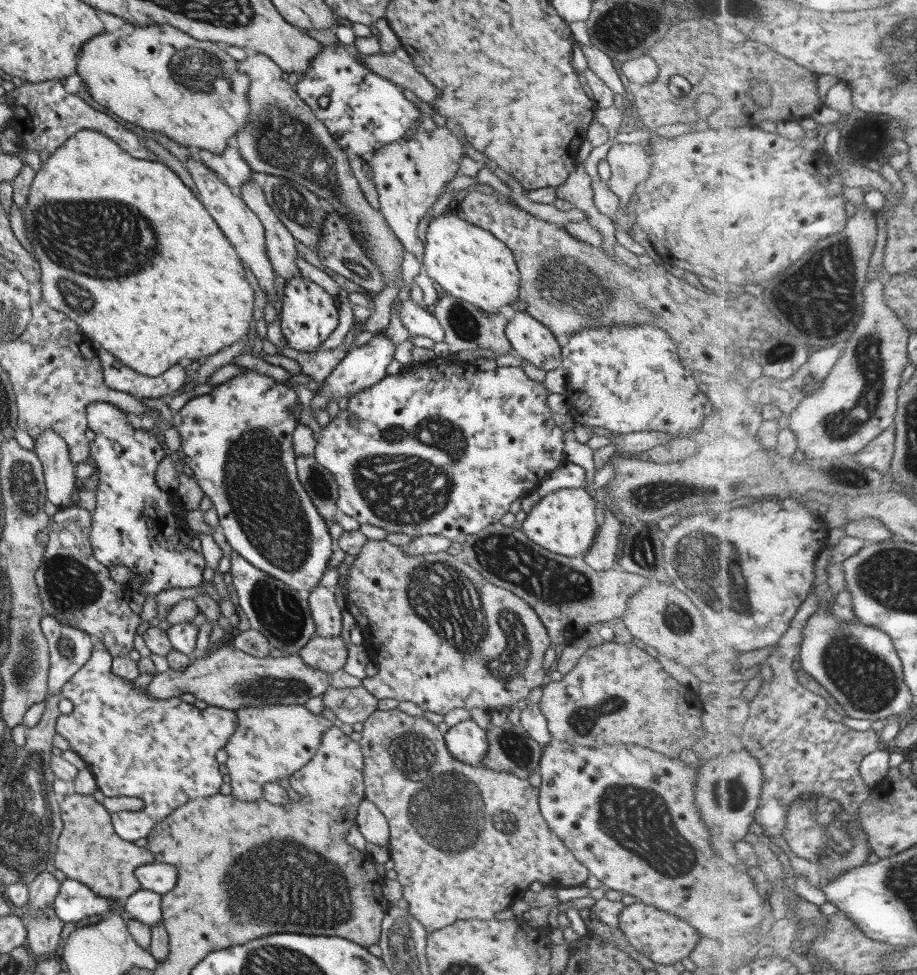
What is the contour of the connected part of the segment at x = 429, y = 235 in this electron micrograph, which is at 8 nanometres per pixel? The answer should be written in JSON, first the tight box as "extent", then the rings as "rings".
{"extent":[422,214,520,315],"rings":[[[442,214],[429,221],[425,231],[422,266],[422,272],[433,280],[440,293],[451,295],[454,301],[477,307],[487,315],[506,312],[509,304],[518,298],[520,274],[507,246],[499,242],[487,230],[468,223],[459,214]]]}

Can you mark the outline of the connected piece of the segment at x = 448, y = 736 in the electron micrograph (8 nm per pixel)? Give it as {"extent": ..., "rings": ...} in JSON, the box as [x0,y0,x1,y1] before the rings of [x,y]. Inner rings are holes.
{"extent":[442,719,488,766],"rings":[[[471,719],[451,726],[442,734],[446,751],[459,762],[481,766],[488,749],[485,731]]]}

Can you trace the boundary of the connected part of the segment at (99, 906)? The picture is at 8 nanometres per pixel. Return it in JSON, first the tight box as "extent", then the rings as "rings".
{"extent":[51,878,126,924],"rings":[[[69,878],[64,879],[58,886],[58,891],[53,899],[51,907],[57,915],[57,918],[65,924],[67,924],[67,922],[75,923],[77,920],[89,918],[91,915],[97,916],[100,914],[101,918],[105,918],[114,910],[120,911],[125,917],[126,912],[122,901],[114,901],[113,899],[100,897],[98,894],[92,893],[82,882],[77,882]]]}

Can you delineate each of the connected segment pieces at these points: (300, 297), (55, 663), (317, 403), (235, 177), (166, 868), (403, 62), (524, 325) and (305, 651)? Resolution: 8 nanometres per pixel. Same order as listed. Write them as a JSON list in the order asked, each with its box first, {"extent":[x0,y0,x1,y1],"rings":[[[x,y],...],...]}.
[{"extent":[280,276,338,353],"rings":[[[303,276],[285,279],[282,288],[280,331],[288,347],[299,352],[311,353],[333,332],[338,324],[338,303],[318,284]]]},{"extent":[40,614,91,694],"rings":[[[43,614],[40,631],[48,645],[48,694],[58,694],[69,678],[85,665],[91,655],[91,636],[78,628],[63,626],[52,616]]]},{"extent":[310,332,395,412],"rings":[[[383,332],[375,333],[375,336],[363,346],[348,349],[334,370],[323,379],[322,385],[319,384],[317,390],[312,394],[310,401],[312,412],[325,408],[331,398],[336,401],[339,398],[351,398],[362,388],[373,386],[375,382],[381,380],[386,375],[387,365],[393,360],[393,350],[395,350],[395,345],[385,337]]]},{"extent":[199,140,255,191],"rings":[[[236,140],[227,141],[225,150],[221,154],[211,154],[209,150],[199,149],[199,156],[207,169],[217,174],[232,191],[241,189],[255,174],[240,155]]]},{"extent":[133,861,177,895],"rings":[[[155,861],[138,866],[133,874],[139,881],[141,889],[150,890],[160,895],[169,892],[177,880],[175,866]]]},{"extent":[360,48,438,104],"rings":[[[401,48],[386,53],[360,55],[360,62],[373,74],[387,79],[400,89],[410,90],[415,96],[429,104],[438,97],[438,90],[415,70],[411,57]]]},{"extent":[504,312,561,371],"rings":[[[510,312],[507,316],[504,333],[513,351],[546,371],[560,366],[561,343],[547,327],[524,312]]]},{"extent":[297,634,347,674],"rings":[[[315,634],[303,645],[301,651],[297,652],[297,656],[307,668],[331,674],[342,669],[347,650],[341,635],[323,638]]]}]

